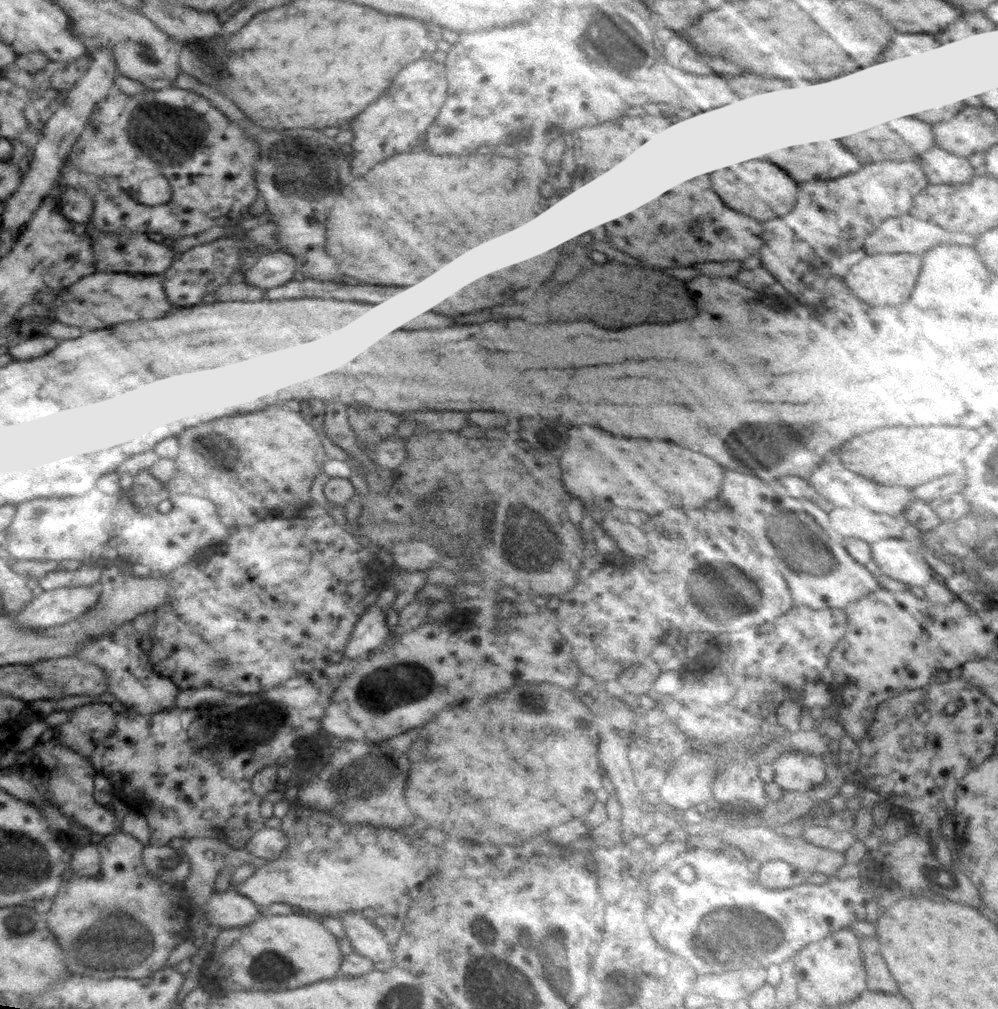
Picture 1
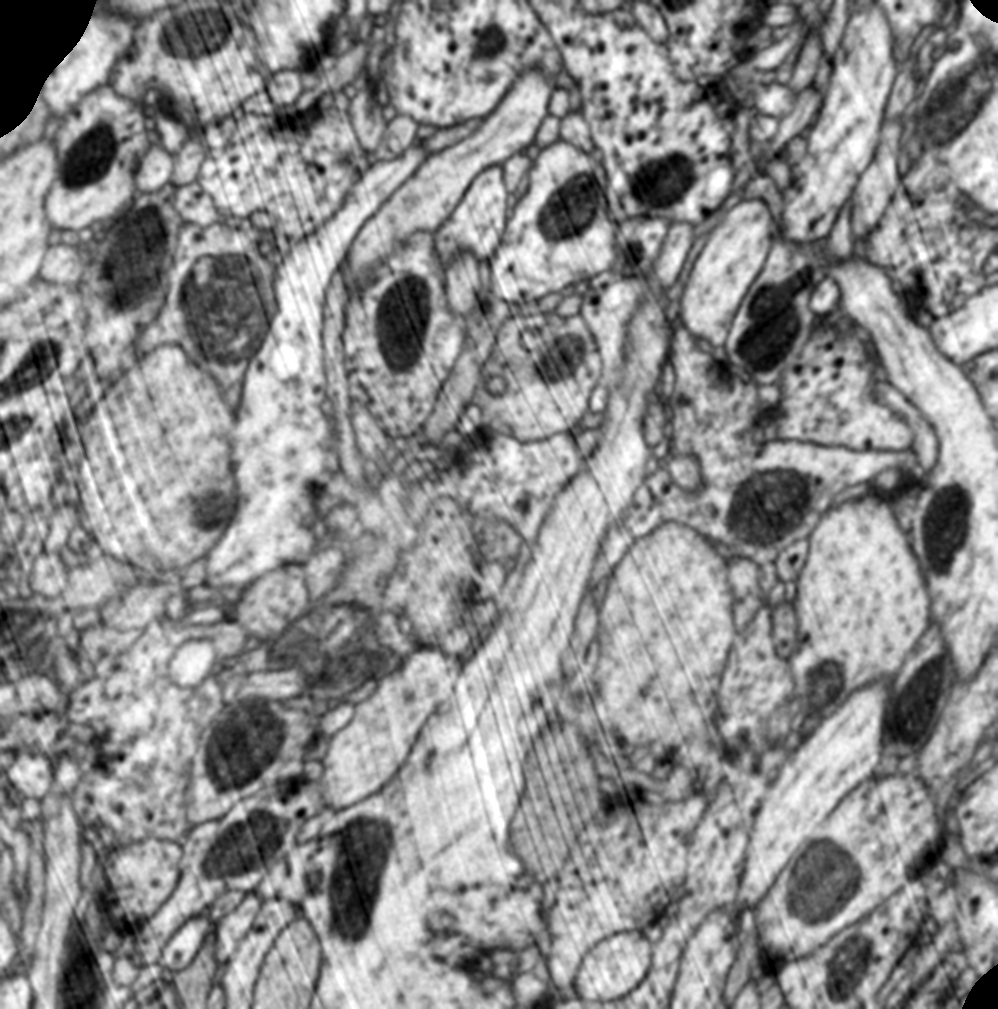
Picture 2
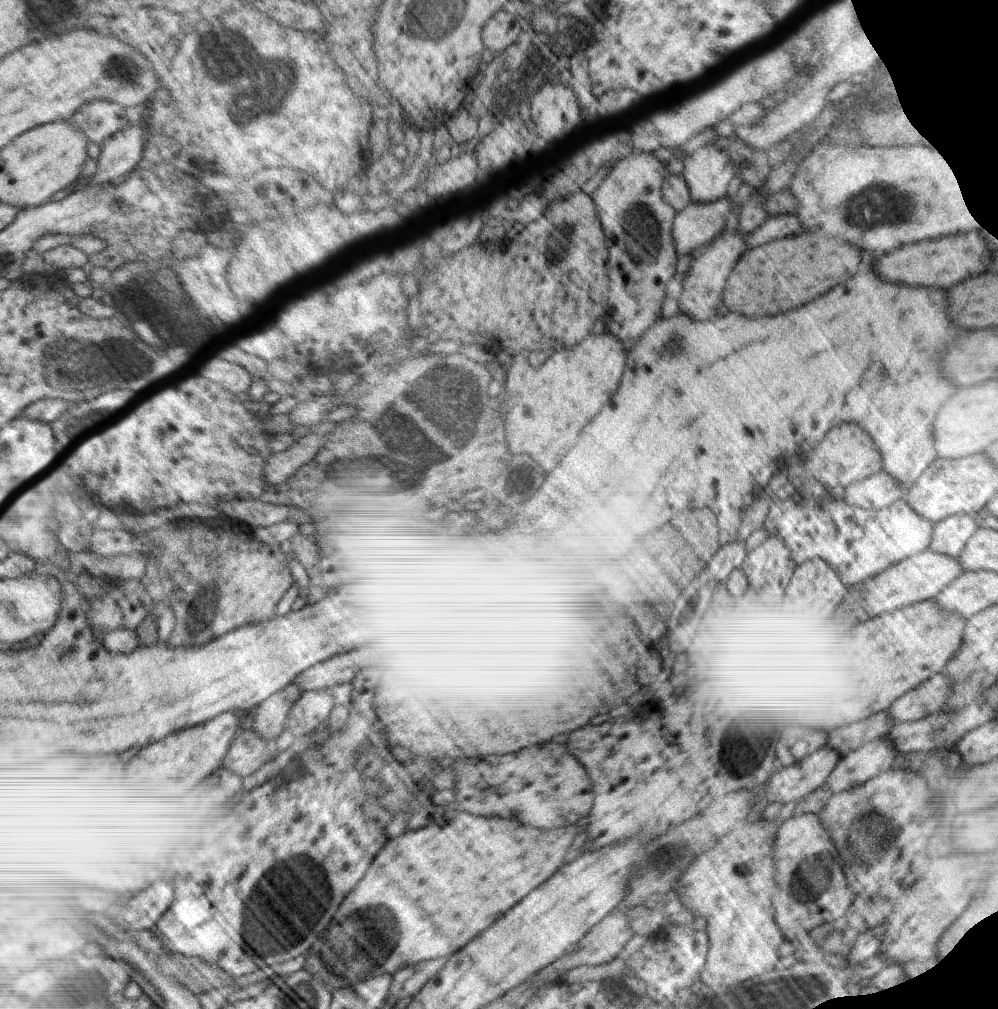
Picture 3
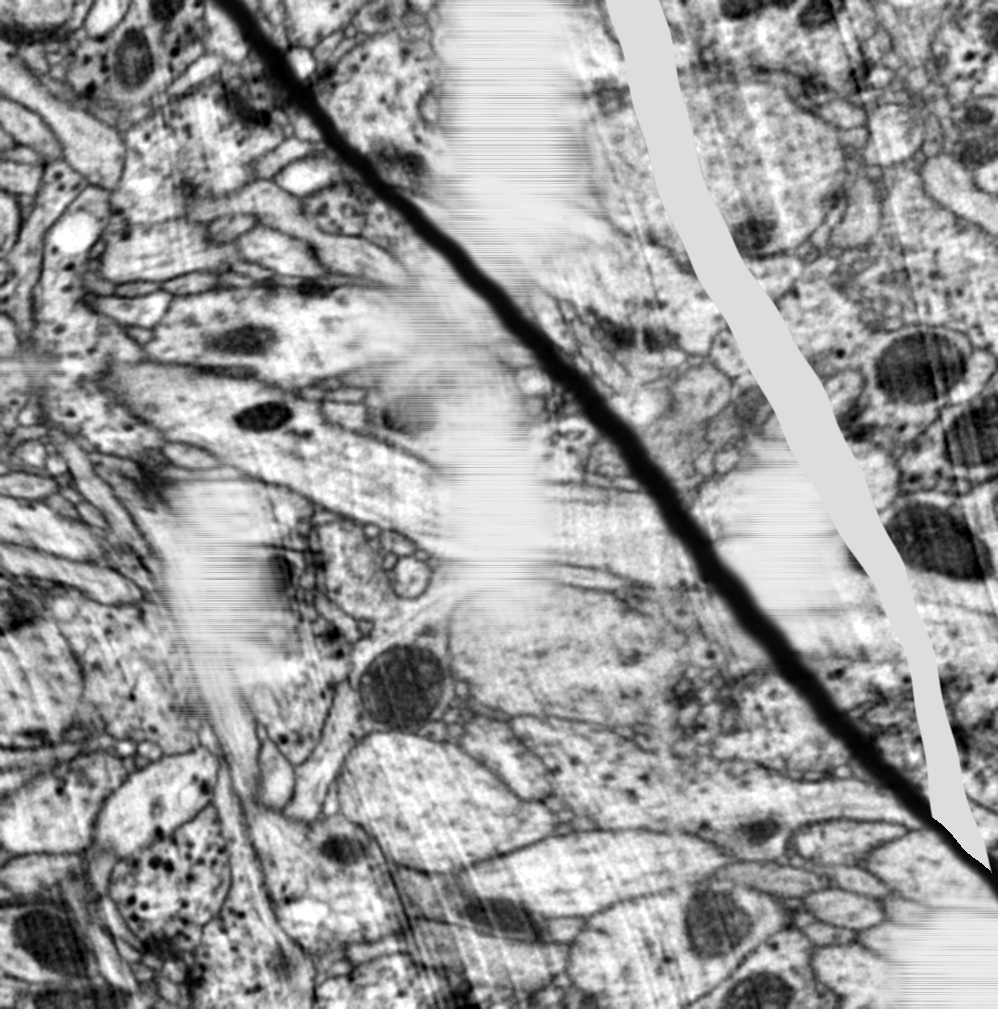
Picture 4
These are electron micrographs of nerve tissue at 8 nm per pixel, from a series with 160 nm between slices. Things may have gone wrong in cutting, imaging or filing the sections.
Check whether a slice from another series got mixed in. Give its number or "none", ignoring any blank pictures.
none

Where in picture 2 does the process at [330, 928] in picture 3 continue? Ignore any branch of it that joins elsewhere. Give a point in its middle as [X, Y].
[861, 600]

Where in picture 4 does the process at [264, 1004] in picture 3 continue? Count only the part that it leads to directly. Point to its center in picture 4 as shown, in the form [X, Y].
[135, 670]

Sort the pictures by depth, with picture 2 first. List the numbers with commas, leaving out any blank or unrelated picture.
2, 4, 1, 3

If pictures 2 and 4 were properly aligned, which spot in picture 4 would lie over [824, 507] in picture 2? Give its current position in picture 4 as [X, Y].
[380, 734]

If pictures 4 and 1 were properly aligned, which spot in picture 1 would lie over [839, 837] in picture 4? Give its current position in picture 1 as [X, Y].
[703, 51]

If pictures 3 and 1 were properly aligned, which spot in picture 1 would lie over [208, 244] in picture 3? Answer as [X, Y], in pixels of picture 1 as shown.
[395, 824]

